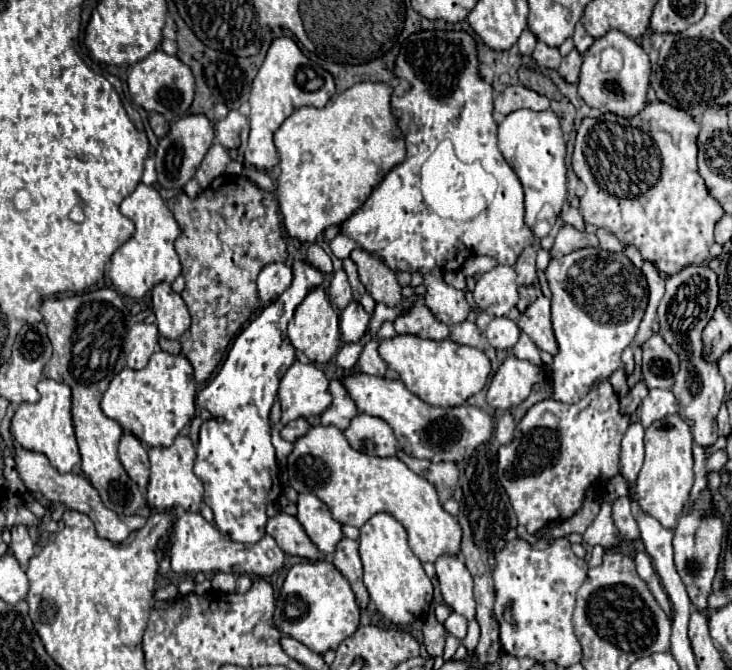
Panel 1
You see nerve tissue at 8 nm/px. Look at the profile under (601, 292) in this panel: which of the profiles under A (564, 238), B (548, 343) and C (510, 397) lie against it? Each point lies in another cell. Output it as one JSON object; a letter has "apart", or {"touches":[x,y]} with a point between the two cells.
{"A":{"touches":[575,250]},"B":{"touches":[552,328]},"C":{"touches":[543,372]}}

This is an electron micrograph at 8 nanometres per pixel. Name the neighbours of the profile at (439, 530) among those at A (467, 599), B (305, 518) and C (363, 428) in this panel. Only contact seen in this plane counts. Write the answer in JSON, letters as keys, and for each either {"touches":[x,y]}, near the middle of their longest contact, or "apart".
{"A":{"touches":[445,554]},"B":{"touches":[324,504]},"C":{"touches":[363,452]}}

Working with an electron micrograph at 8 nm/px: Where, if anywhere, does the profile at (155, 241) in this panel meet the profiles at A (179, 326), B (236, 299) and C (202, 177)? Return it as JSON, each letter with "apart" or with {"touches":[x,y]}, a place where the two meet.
{"A":{"touches":[159,282]},"B":{"touches":[177,236]},"C":"apart"}

